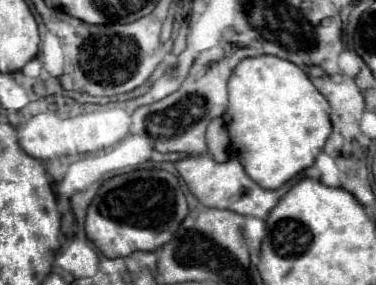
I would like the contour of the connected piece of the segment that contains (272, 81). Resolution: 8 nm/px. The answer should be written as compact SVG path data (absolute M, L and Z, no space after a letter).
M274 55L244 59L238 63L228 79L228 95L230 103L224 115L226 129L230 135L230 143L236 149L238 159L252 181L256 181L262 189L278 189L300 171L314 165L316 155L322 151L328 135L332 133L328 115L330 105L298 65Z

